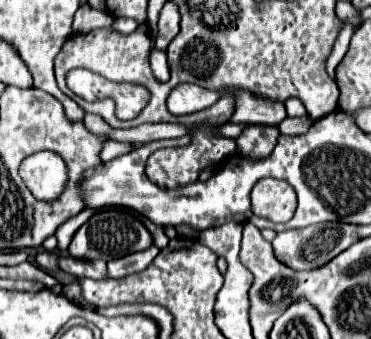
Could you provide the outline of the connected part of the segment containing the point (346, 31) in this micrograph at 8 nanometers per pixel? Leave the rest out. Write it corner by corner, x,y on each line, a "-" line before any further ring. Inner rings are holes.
345,22
341,34
339,34
337,40
335,40
333,52
331,52
329,60
327,60
327,72
329,72
329,76
335,76
335,68
337,68
337,64
341,62
341,58
345,56
345,52
347,52
347,46
349,46
351,34
353,34
353,26
351,26
349,22

